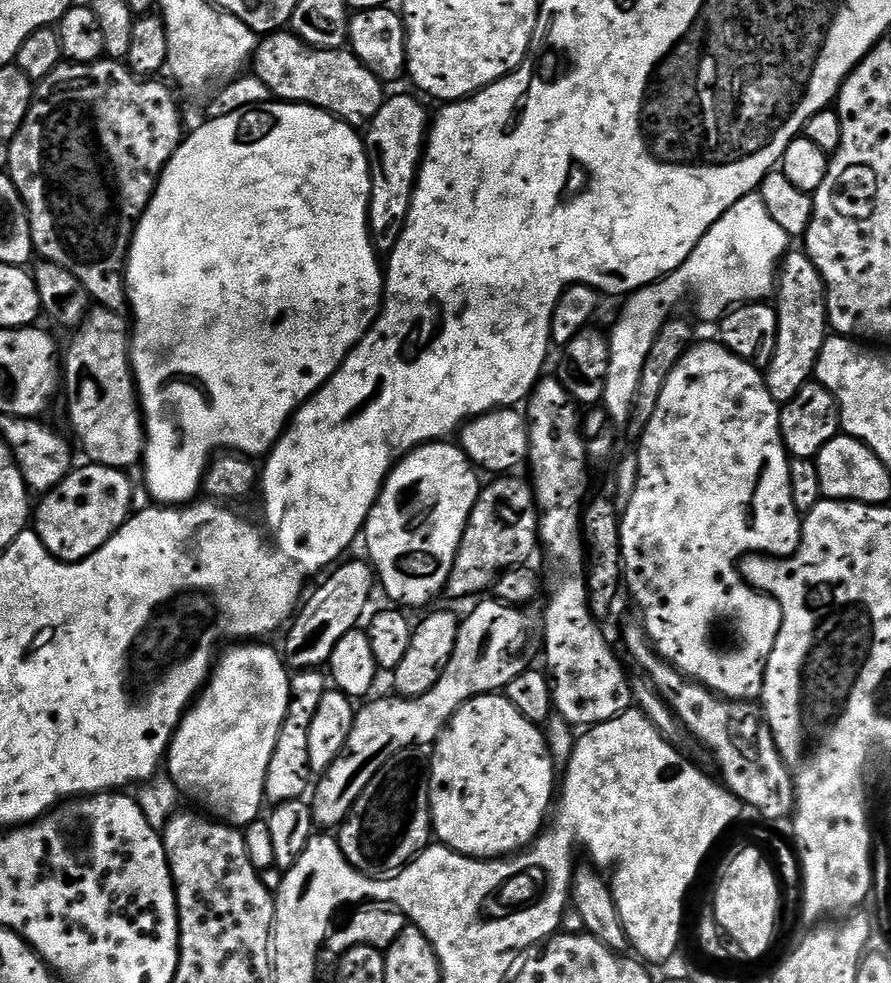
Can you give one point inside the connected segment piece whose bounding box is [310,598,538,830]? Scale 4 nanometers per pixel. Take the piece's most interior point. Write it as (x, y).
(495, 644)

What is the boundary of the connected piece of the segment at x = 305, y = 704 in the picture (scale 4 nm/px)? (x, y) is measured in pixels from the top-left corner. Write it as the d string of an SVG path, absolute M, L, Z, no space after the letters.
M323 671L296 672L290 679L290 706L286 710L282 730L278 730L278 738L274 742L274 754L270 757L270 766L266 770L264 798L269 805L275 806L282 802L301 799L305 795L303 792L309 791L308 776L313 775L310 766L310 725L325 691L326 676Z

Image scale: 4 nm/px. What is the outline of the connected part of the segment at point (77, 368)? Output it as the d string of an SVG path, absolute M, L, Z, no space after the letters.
M96 306L71 336L68 353L62 356L62 388L68 391L68 420L76 431L76 440L91 463L132 470L142 460L142 413L128 360L129 321L121 313Z

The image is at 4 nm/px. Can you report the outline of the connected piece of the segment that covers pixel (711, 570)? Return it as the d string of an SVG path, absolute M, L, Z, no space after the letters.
M719 342L713 344L693 343L687 352L682 354L678 366L670 370L670 378L666 378L666 387L658 398L658 407L654 410L654 418L646 426L646 430L638 438L640 456L635 457L636 485L627 497L628 505L623 505L620 522L620 545L622 546L622 584L632 595L634 603L640 607L639 619L648 641L652 643L657 656L665 660L673 668L683 672L689 680L704 685L725 700L746 700L756 702L761 699L764 690L764 675L770 658L770 650L774 650L774 642L778 638L778 630L782 626L782 610L773 596L765 596L754 588L738 585L738 561L741 556L763 554L773 558L792 556L800 545L800 529L802 514L794 506L794 494L790 494L790 457L784 449L784 439L780 433L781 405L770 394L768 381L761 369L750 362L738 358Z

